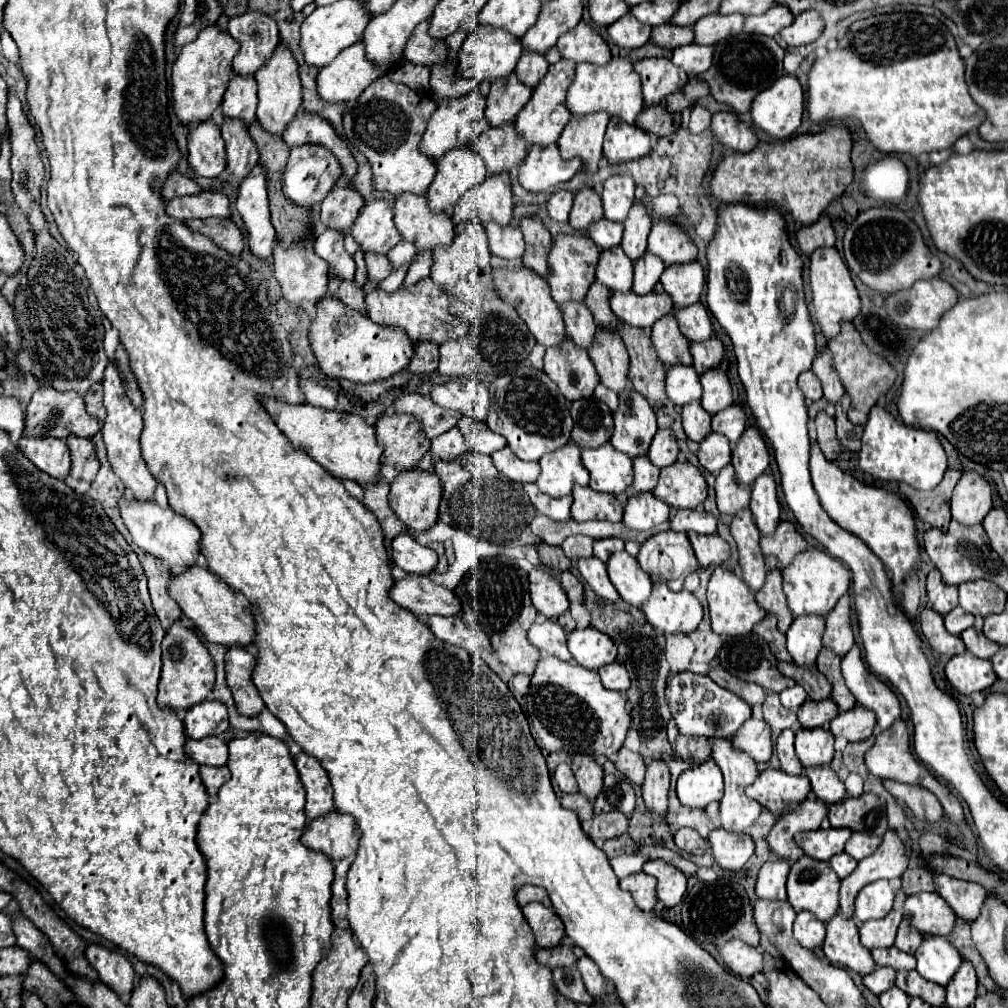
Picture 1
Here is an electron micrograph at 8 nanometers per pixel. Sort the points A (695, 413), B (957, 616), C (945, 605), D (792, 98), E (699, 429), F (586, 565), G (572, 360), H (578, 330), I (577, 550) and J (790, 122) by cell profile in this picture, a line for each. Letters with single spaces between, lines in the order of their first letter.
A E
B
C
D J
F
G
H
I

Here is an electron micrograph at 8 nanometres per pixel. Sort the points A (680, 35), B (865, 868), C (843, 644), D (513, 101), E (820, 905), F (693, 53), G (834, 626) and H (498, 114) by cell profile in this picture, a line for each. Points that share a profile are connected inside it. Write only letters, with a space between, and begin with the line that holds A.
A
B
C G
D H
E
F

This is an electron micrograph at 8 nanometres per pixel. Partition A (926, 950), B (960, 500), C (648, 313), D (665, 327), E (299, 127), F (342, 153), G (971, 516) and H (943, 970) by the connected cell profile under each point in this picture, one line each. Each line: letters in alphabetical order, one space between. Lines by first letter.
A H
B G
C
D
E F

